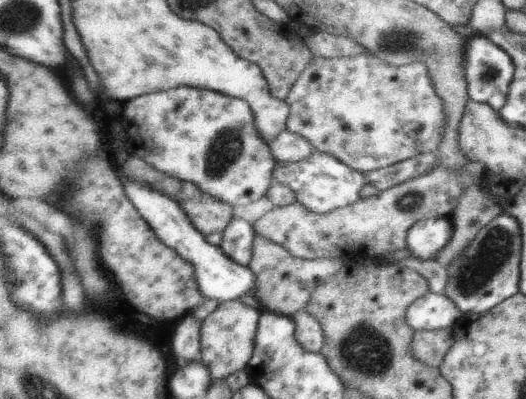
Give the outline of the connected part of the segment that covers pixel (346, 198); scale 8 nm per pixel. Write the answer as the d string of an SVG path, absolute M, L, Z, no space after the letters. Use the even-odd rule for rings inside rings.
M316 149L304 159L289 162L277 162L274 181L287 185L295 191L297 201L311 212L325 214L335 209L345 208L360 201L363 189L369 183L367 174L353 170L337 157Z

